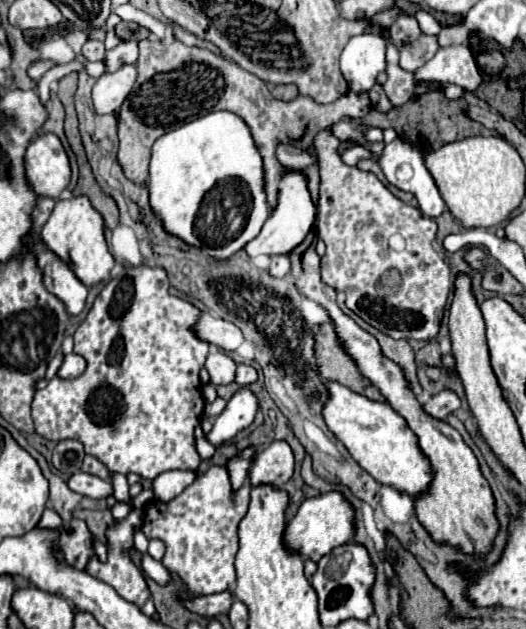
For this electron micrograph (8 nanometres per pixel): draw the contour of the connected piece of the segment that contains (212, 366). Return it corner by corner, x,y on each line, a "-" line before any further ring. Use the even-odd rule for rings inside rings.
211,349
209,355
207,355
207,361
205,361
205,367
211,375
211,383
215,387
219,385
229,385
235,381
235,361
227,355
227,353
221,353
219,349

